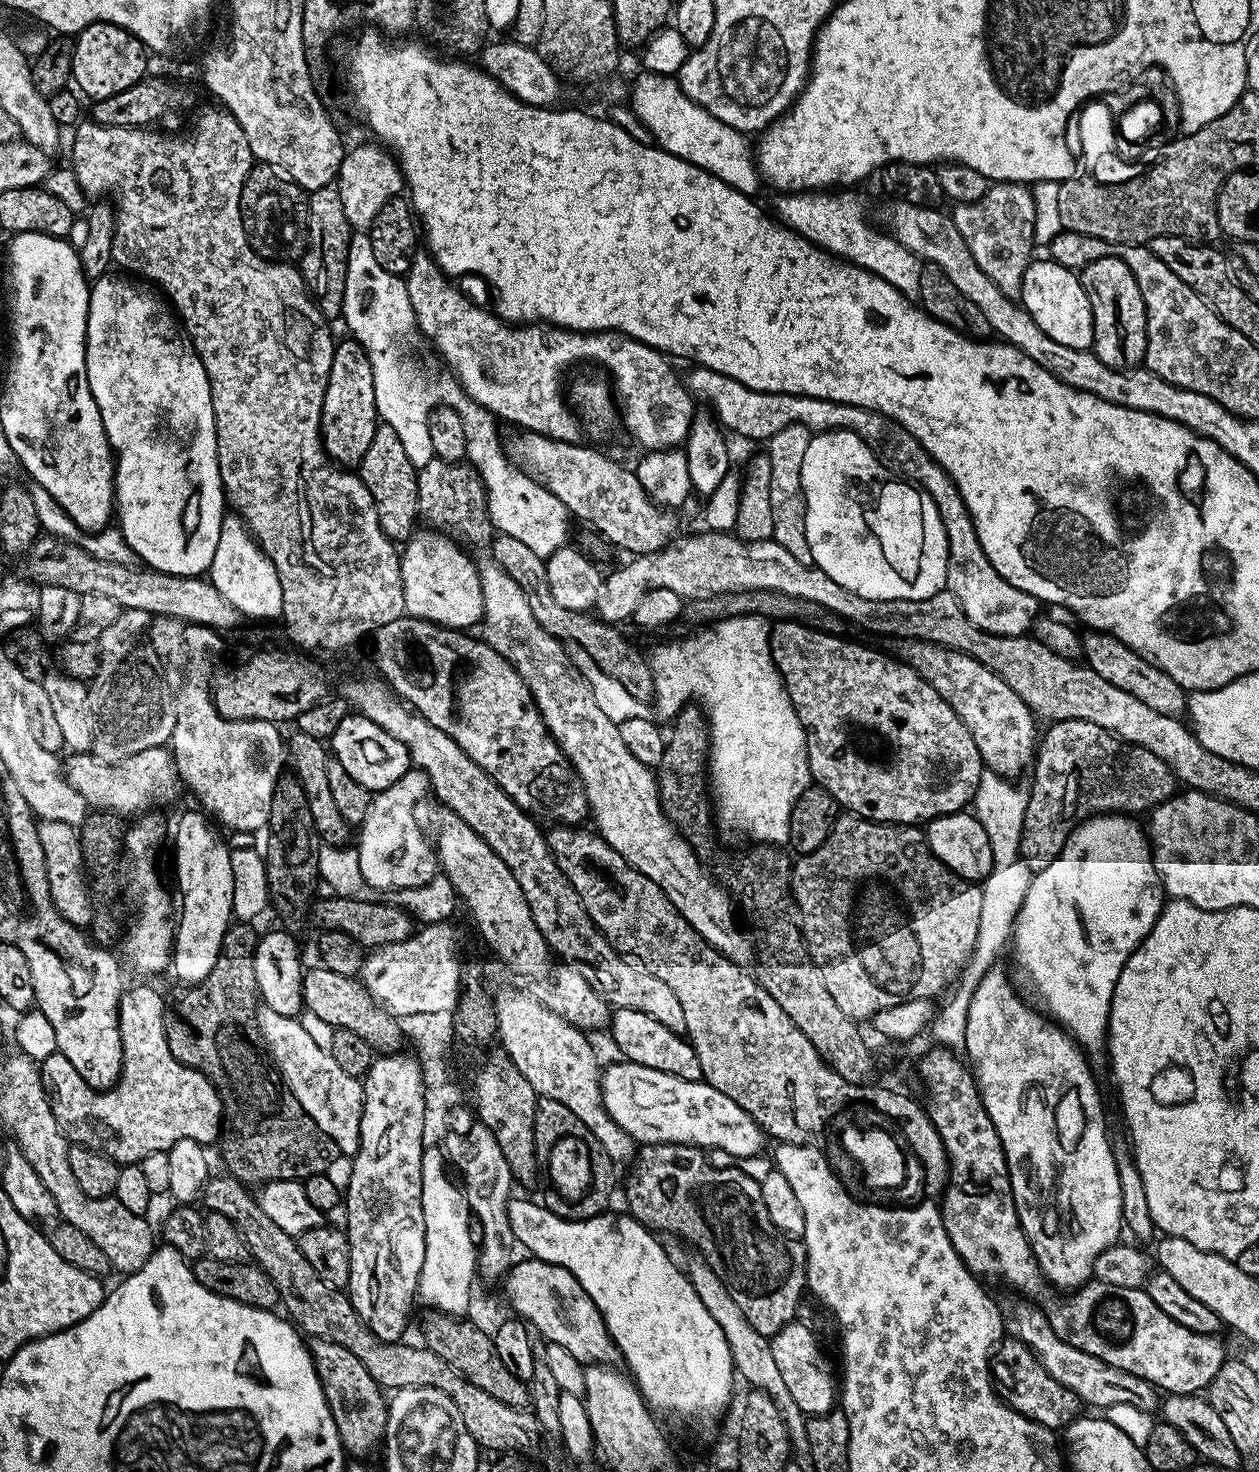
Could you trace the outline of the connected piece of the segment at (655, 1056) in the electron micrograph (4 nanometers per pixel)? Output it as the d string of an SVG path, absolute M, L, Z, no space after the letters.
M618 1008L611 1013L611 1028L612 1040L627 1063L650 1066L650 1070L662 1070L666 1074L674 1074L678 1078L687 1080L704 1079L698 1054L693 1050L691 1043L681 1033L662 1026L658 1018L650 1018L650 1014L642 1014L642 1010Z

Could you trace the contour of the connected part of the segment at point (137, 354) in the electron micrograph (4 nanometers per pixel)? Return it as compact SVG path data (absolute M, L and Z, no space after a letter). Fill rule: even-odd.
M112 275L91 281L84 345L90 394L94 394L98 414L102 414L102 426L116 466L114 508L118 520L120 516L120 534L133 557L145 560L140 562L151 571L203 577L214 562L214 550L218 550L220 527L226 515L224 485L220 482L216 457L210 378L206 378L206 366L202 366L192 349L192 341L182 331L173 309L154 293Z

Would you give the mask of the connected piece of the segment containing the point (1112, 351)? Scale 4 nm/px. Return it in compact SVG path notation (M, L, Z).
M1117 256L1094 258L1085 268L1079 269L1080 285L1090 298L1090 314L1094 318L1094 338L1091 351L1106 366L1127 370L1145 363L1148 354L1148 315L1138 290L1138 278Z

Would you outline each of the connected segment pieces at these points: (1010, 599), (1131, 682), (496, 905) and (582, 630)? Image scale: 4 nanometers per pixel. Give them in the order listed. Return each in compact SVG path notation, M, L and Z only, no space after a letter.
M699 366L693 369L688 380L686 376L688 393L692 395L693 401L700 403L701 400L704 403L701 405L711 409L717 421L729 433L737 432L748 440L766 442L771 436L778 434L778 430L797 424L806 426L813 434L846 430L858 434L861 445L877 444L881 452L879 455L884 455L883 459L889 465L892 463L908 479L905 481L925 492L934 502L942 518L948 543L948 578L945 587L958 598L967 617L979 629L999 636L1018 637L1029 635L1033 631L1040 602L1025 591L1011 586L1010 582L1002 578L1002 574L998 574L998 570L994 570L994 566L990 566L990 558L986 558L986 550L982 550L982 542L978 542L970 510L966 510L966 502L962 502L962 494L958 494L958 486L954 486L950 474L946 474L946 470L942 470L942 466L934 462L934 458L930 458L930 454L921 446L918 438L914 438L914 434L907 432L890 417L869 408L826 398L750 390L750 386L742 386L742 382L724 376L721 372Z
M1089 631L1082 640L1082 652L1086 659L1087 667L1093 668L1106 682L1118 686L1118 690L1126 690L1126 694L1134 694L1146 706L1158 710L1158 714L1166 714L1177 718L1185 715L1188 706L1188 696L1185 688L1174 678L1170 678L1168 672L1163 672L1158 666L1154 666L1142 654L1135 652L1130 646L1126 646L1118 638L1114 638L1109 632Z
M435 799L421 800L414 810L414 818L425 835L434 838L439 871L447 876L457 897L468 903L489 950L520 976L547 977L553 967L554 956L546 938L542 938L538 926L534 926L534 914L530 914L522 886L518 886L518 878L514 878L510 866L506 866L506 862L502 862L502 858L498 858L488 843L473 828L466 826L462 818L458 818L458 814Z
M503 534L497 535L491 541L490 547L492 547L491 555L496 563L501 564L506 574L510 574L514 582L518 582L518 586L522 586L522 594L526 594L530 602L530 611L533 612L534 619L538 621L538 626L546 630L546 634L550 634L555 640L585 648L596 659L593 661L597 665L600 665L609 676L622 682L625 688L640 701L648 702L653 699L656 682L652 677L651 663L646 656L643 656L619 632L621 630L619 627L605 624L603 620L588 612L575 612L566 610L566 606L561 606L558 598L554 598L554 590L550 590L550 582L546 578L545 557L534 554L534 550L530 550L530 546L525 546L523 542L518 542L518 538L510 538Z

